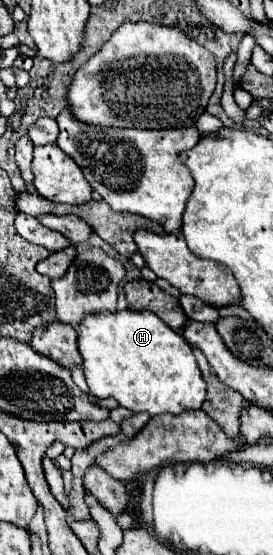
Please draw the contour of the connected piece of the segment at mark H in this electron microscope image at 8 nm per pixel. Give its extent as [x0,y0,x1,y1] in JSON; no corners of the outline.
[77,309,205,417]

